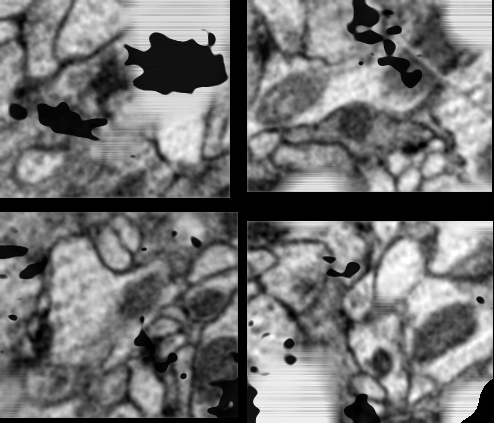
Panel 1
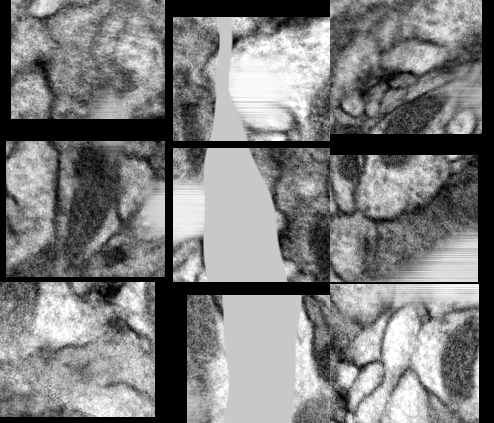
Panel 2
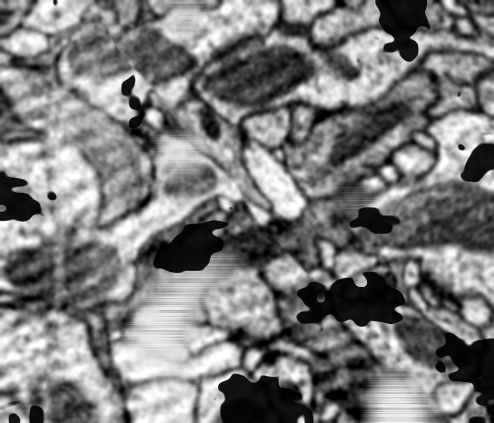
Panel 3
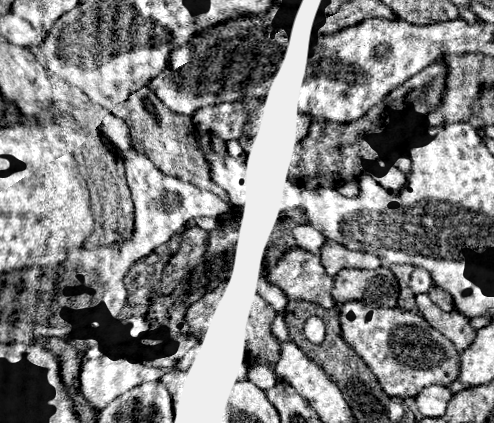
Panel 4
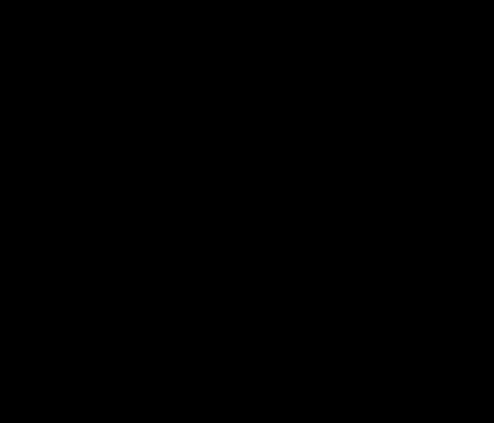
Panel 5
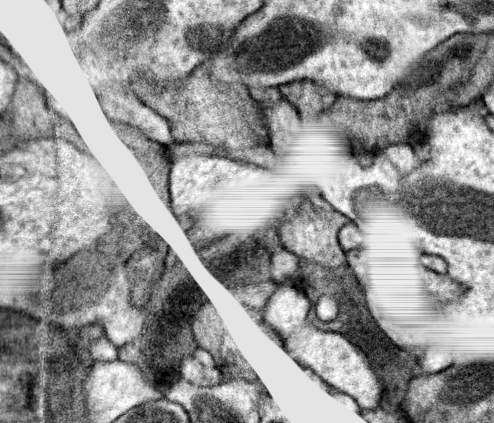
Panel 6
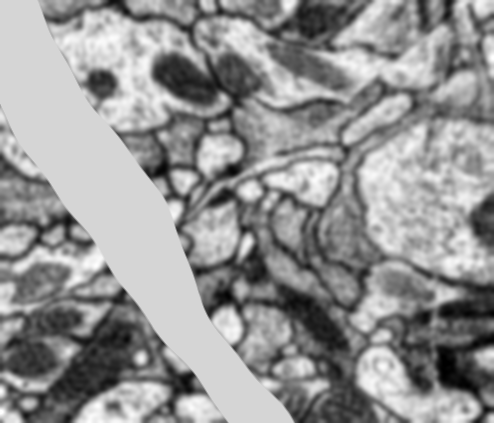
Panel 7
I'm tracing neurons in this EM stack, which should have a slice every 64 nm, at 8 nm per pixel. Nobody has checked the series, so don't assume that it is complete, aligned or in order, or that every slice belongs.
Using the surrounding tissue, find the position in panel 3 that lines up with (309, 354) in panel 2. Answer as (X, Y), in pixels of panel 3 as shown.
(151, 230)

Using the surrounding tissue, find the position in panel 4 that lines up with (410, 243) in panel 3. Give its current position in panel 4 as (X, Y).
(416, 250)

